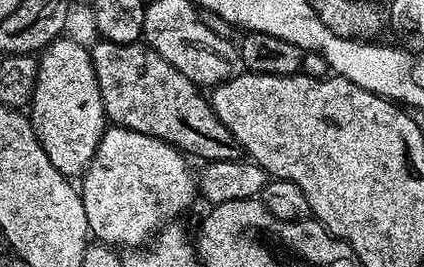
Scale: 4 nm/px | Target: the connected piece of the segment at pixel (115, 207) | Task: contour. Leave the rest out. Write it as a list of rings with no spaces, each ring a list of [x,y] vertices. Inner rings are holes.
[[[108,125],[101,136],[101,144],[97,144],[97,152],[93,152],[93,160],[81,176],[88,231],[108,246],[146,247],[158,231],[174,223],[178,219],[175,217],[185,213],[190,208],[191,201],[197,198],[197,178],[193,170],[191,174],[191,166],[187,161],[188,155],[176,146],[170,146],[167,142],[145,136],[141,132],[133,132],[124,126]]]

